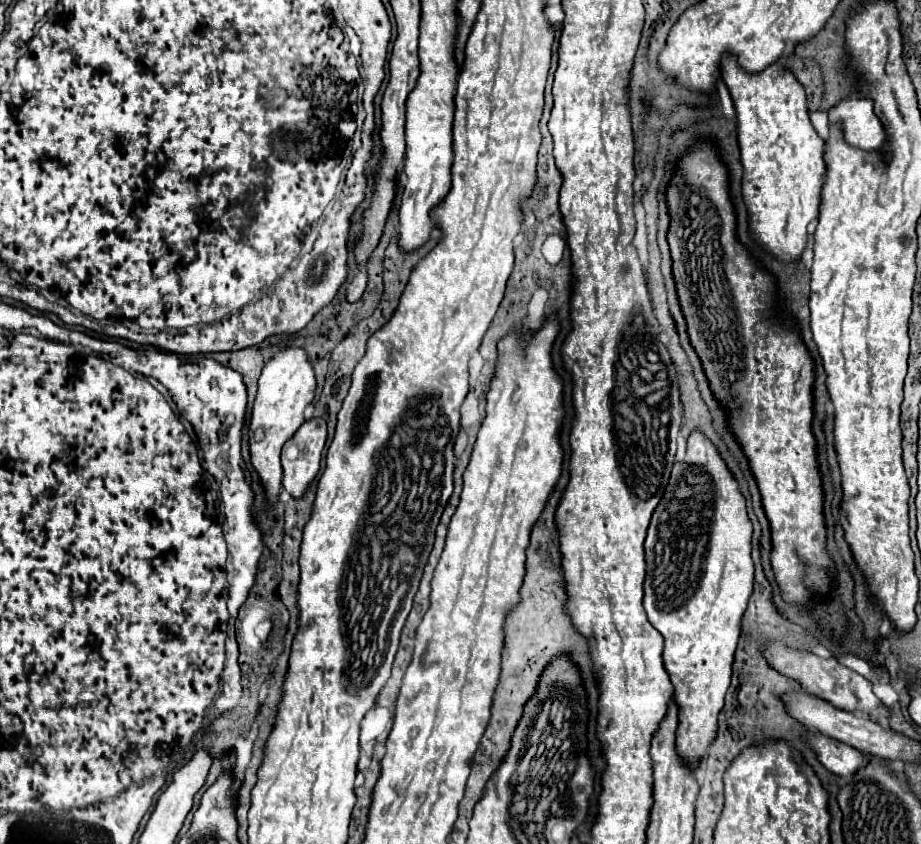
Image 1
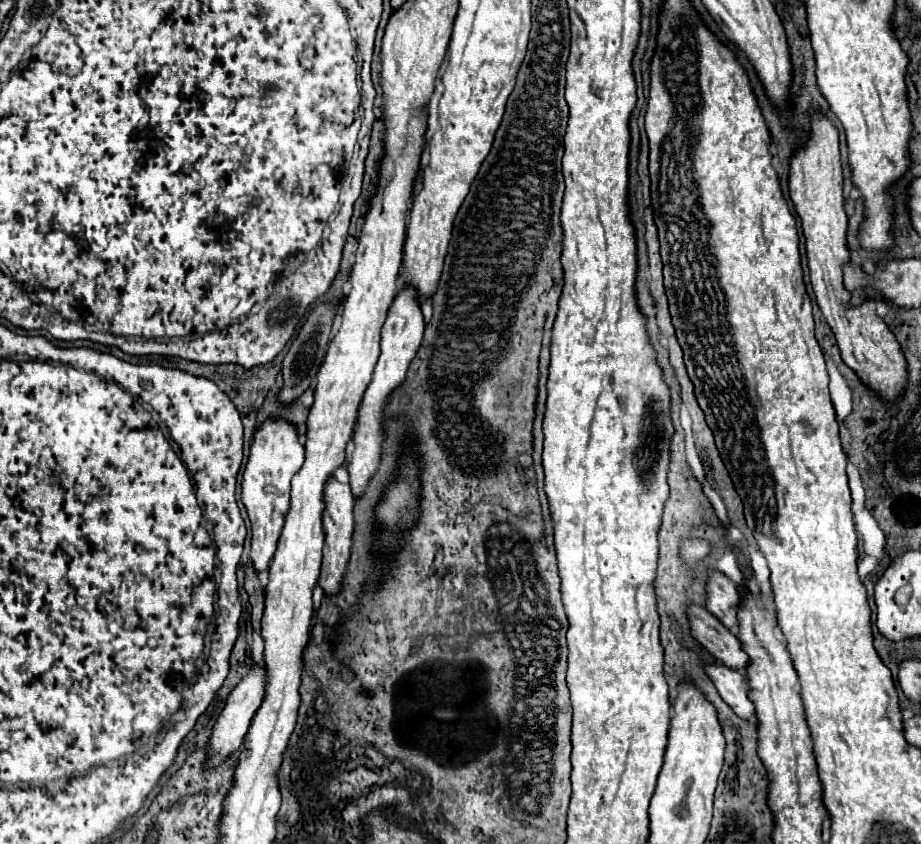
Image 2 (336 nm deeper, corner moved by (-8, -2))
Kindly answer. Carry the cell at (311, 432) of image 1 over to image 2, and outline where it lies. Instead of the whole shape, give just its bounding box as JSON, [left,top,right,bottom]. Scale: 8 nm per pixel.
[318,479,354,595]

